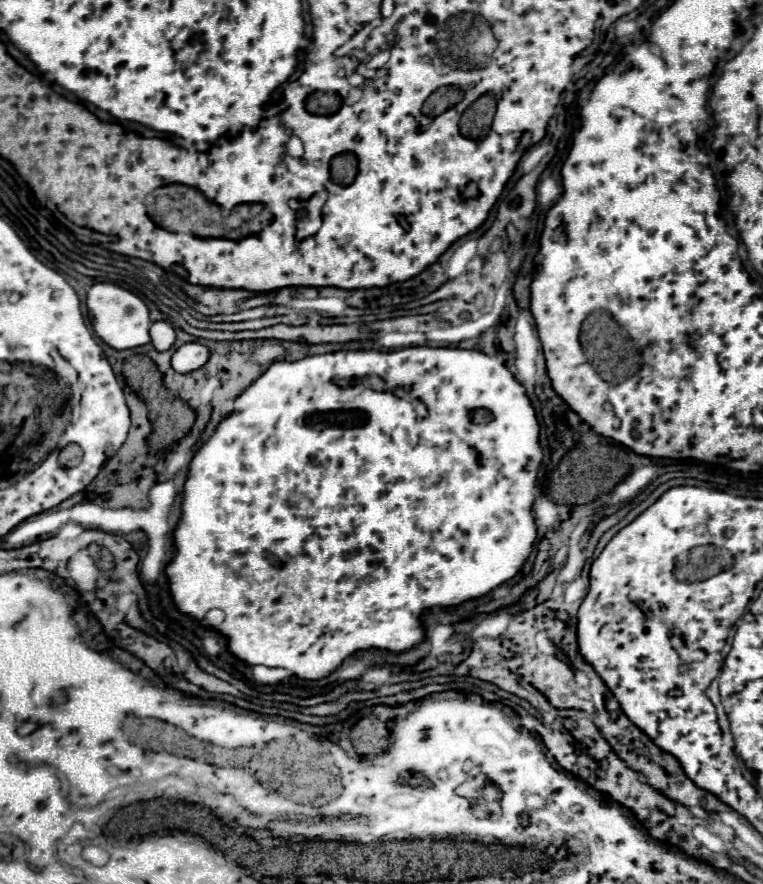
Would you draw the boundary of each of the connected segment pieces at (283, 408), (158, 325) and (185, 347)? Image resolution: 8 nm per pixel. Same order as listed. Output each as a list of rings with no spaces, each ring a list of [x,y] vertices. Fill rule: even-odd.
[[[412,346],[392,352],[340,350],[330,354],[306,356],[296,362],[272,362],[260,378],[256,378],[242,394],[234,398],[232,414],[222,418],[214,434],[196,450],[188,466],[188,478],[184,482],[182,494],[182,516],[172,532],[176,554],[166,566],[172,602],[182,614],[192,616],[202,626],[226,636],[228,652],[244,664],[286,668],[300,680],[322,680],[356,652],[366,652],[372,648],[394,654],[408,652],[420,646],[426,638],[422,622],[422,614],[426,610],[456,608],[462,602],[482,598],[520,572],[536,540],[532,504],[536,498],[536,474],[542,458],[544,454],[540,448],[540,424],[534,406],[526,396],[526,388],[498,358],[484,352]],[[368,374],[376,374],[378,378],[382,378],[388,390],[376,392],[364,388],[362,384],[354,388],[340,388],[332,384],[332,378],[364,378]],[[476,408],[488,408],[494,414],[494,420],[488,424],[474,424],[470,420],[470,412]],[[268,554],[276,556],[276,562],[282,562],[282,568],[266,560]]]
[[[152,322],[150,324],[150,342],[156,350],[168,350],[176,340],[174,328],[168,322]]]
[[[188,342],[188,344],[182,344],[180,348],[176,348],[176,352],[172,354],[172,368],[180,374],[194,372],[206,364],[208,356],[210,356],[210,352],[206,346],[198,344],[198,342]]]

